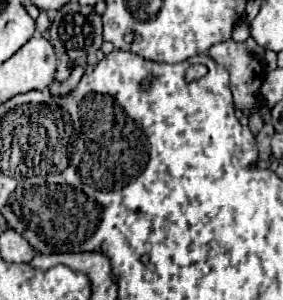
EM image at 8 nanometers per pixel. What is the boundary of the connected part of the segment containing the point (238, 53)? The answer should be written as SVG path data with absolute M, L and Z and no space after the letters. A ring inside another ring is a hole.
M226 40L210 48L210 58L230 72L230 88L234 104L244 116L250 116L260 106L260 86L266 76L266 68L258 62L242 42Z

